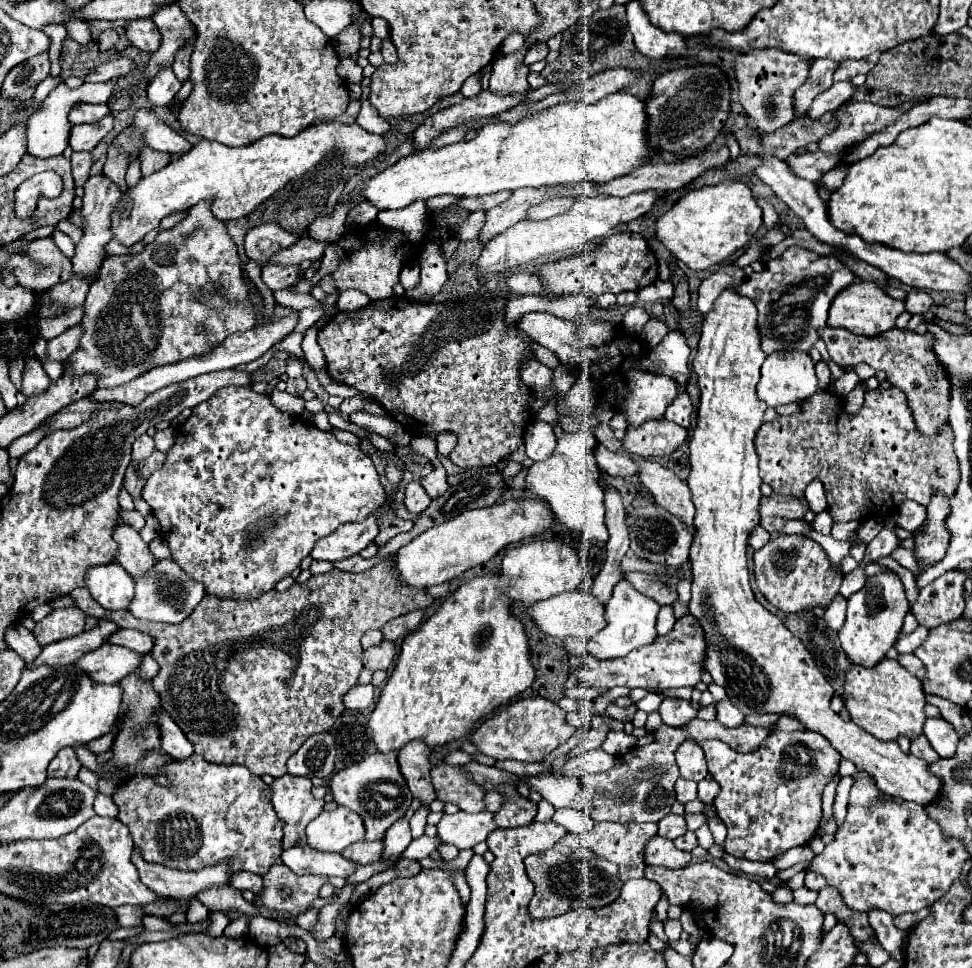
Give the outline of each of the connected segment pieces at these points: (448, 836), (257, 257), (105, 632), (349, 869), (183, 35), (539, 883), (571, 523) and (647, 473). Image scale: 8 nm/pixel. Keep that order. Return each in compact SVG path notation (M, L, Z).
M458 810L456 814L444 814L442 820L436 824L438 836L446 844L454 844L456 848L474 848L476 844L484 842L486 836L496 830L498 826L494 824L494 814L490 812L462 812Z
M260 224L248 230L244 238L244 248L248 258L252 258L256 264L262 264L268 256L294 244L296 240L298 236L292 236L290 232L282 230L278 224Z
M100 620L98 628L94 628L90 632L82 632L82 634L70 638L70 640L62 640L62 642L54 642L54 644L44 646L40 656L34 662L26 664L26 668L38 668L40 664L48 664L48 666L74 664L82 654L104 644L104 640L116 630L118 630L118 626L114 622Z
M296 846L282 852L282 862L296 874L320 874L320 876L352 876L356 864L342 854L318 852L310 846Z
M168 4L168 8L160 8L160 12L156 12L156 16L152 16L154 24L158 26L160 34L162 34L162 46L152 54L144 78L150 80L160 66L168 66L174 60L176 50L190 38L194 36L194 26L192 22L184 16L184 12L180 10L178 4Z
M574 834L562 836L552 848L540 854L532 854L524 860L526 874L534 882L534 896L530 900L528 912L534 920L552 918L564 914L568 910L576 910L582 906L602 908L614 902L620 894L622 882L618 878L618 868L612 862L598 860L586 846L578 842Z
M554 426L554 434L558 440L556 450L548 460L534 462L530 466L526 476L526 488L548 500L556 518L570 530L582 532L588 540L606 542L608 532L604 526L604 490L598 484L600 468L596 466L592 454L596 448L596 438L592 432L566 432L560 426Z
M626 452L628 458L632 458L642 470L638 474L640 482L652 490L652 494L658 498L656 502L664 506L668 512L674 512L678 518L686 520L688 526L692 526L694 518L694 504L690 500L688 486L678 474L664 464L656 460L646 460L642 456L636 456L632 452Z

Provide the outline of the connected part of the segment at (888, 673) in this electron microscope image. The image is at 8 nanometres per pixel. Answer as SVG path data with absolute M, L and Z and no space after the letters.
M882 658L872 668L850 664L842 698L852 720L880 740L896 740L902 734L916 738L922 734L926 720L924 690L920 680L912 676L904 666L900 666L898 660Z

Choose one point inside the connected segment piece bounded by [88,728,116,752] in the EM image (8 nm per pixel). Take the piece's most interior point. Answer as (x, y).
(102, 744)

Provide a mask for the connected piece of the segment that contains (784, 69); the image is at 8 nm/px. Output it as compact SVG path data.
M778 48L752 50L748 54L742 54L736 60L736 78L740 82L740 102L746 114L754 120L756 128L768 134L768 132L774 132L776 128L782 128L794 118L792 96L794 96L794 90L800 84L804 84L808 70L810 70L808 60Z

